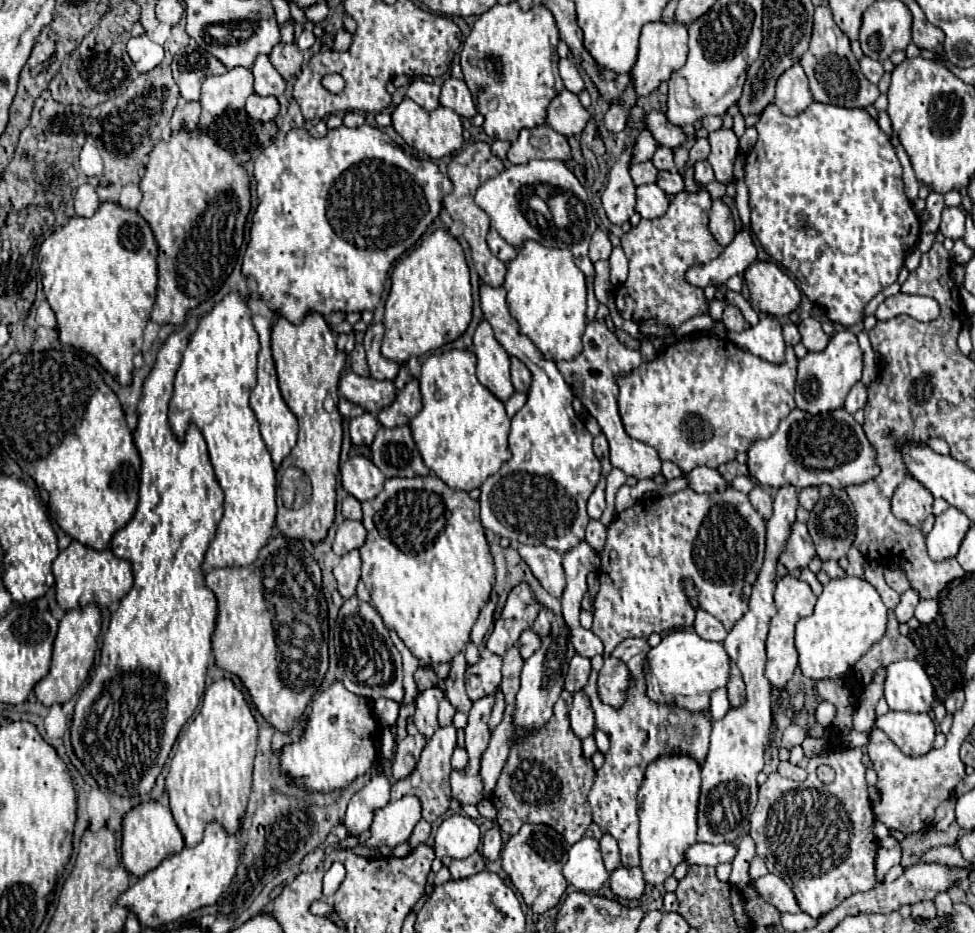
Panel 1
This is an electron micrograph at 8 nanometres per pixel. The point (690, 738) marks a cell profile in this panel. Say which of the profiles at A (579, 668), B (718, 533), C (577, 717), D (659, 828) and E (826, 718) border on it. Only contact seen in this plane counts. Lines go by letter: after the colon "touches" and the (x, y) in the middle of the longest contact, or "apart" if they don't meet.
A: touches (589, 674)
B: touches (627, 639)
C: touches (591, 706)
D: touches (640, 788)
E: apart

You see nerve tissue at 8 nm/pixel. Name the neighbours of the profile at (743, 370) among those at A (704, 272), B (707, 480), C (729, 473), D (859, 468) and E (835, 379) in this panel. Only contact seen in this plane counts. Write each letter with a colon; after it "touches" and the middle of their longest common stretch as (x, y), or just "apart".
A: apart
B: touches (701, 465)
C: touches (725, 463)
D: touches (771, 433)
E: touches (795, 384)

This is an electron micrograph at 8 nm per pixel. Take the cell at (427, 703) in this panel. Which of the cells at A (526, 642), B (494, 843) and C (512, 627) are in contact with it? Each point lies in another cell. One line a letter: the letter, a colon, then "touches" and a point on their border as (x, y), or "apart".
A: apart
B: apart
C: apart

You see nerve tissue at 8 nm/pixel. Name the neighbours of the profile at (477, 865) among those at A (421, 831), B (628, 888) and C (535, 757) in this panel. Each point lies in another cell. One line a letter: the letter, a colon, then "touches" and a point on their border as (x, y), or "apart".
A: apart
B: apart
C: apart

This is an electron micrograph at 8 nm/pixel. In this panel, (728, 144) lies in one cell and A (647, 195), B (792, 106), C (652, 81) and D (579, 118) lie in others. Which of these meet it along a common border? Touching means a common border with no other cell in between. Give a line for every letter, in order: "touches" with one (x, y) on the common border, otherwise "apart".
A: apart
B: apart
C: apart
D: apart

